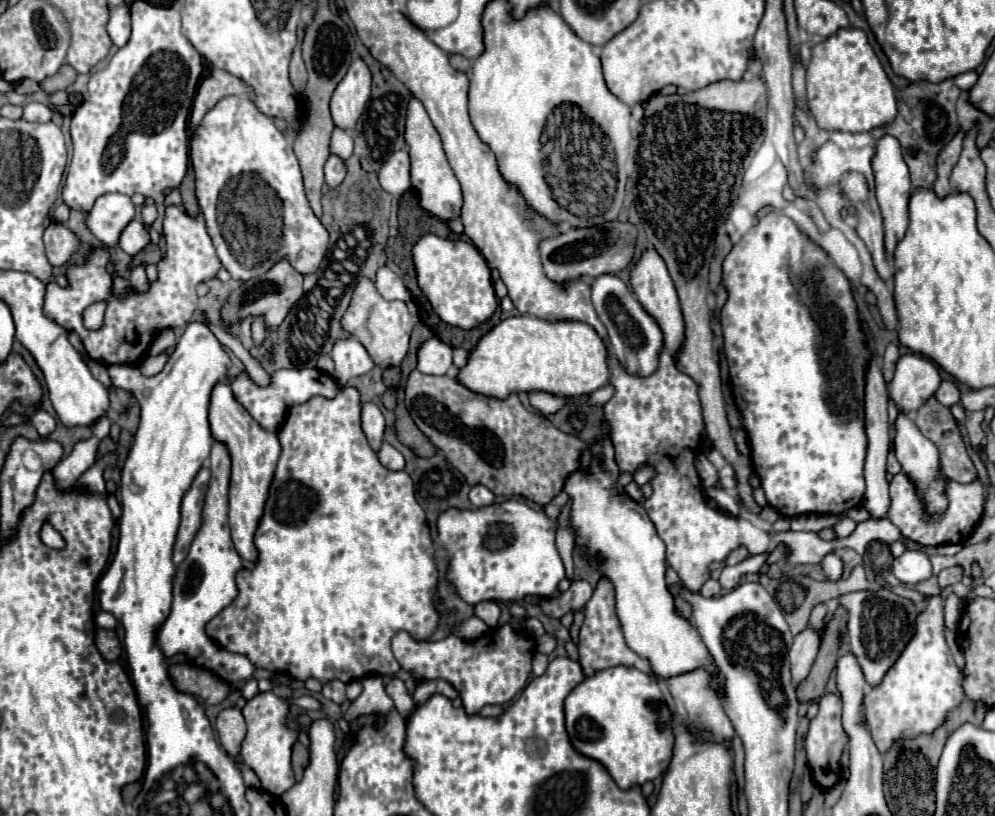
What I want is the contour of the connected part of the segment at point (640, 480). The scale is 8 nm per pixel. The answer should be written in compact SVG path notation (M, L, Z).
M642 466L633 474L633 481L639 486L649 483L651 478L655 475L655 471L650 466Z

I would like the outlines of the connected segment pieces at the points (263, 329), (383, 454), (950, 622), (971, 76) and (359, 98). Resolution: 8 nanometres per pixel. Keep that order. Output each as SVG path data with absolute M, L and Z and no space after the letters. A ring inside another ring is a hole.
M257 316L257 318L253 320L253 324L251 324L251 338L253 338L255 346L263 344L263 342L267 340L267 336L269 336L269 330L267 330L267 326L265 326L265 320L263 320L261 316Z
M383 442L383 446L379 448L377 458L379 458L379 462L381 462L385 468L389 468L389 470L403 470L403 468L405 468L405 460L403 460L401 452L395 450L395 448L393 448L391 444L387 444L387 442Z
M949 596L945 600L945 624L951 632L957 632L959 624L959 608L957 608L957 596Z
M963 72L963 74L955 76L953 82L955 82L961 90L971 90L971 88L975 86L975 80L977 80L977 78L979 78L977 72Z
M355 58L345 78L331 96L331 116L337 128L355 128L371 94L371 72L361 58Z

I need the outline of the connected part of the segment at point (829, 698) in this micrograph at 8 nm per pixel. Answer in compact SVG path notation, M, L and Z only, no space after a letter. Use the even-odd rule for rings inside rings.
M831 692L823 694L819 700L819 712L809 722L809 732L805 738L805 752L807 752L807 762L811 768L813 780L823 790L833 788L841 776L841 754L847 746L847 732L843 732L843 724L841 724L841 706L843 702L839 700L837 694L831 694Z

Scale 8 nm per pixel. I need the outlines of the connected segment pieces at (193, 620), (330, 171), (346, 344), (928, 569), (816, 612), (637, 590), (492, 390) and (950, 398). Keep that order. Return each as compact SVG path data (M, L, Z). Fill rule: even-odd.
M215 442L211 448L211 482L203 508L203 526L197 532L195 540L191 542L185 562L177 566L175 586L173 586L173 608L169 618L157 632L157 644L165 656L175 656L179 652L185 652L187 658L193 660L193 664L215 672L229 684L237 684L251 678L251 674L255 672L255 664L251 664L251 660L243 654L219 648L219 644L215 644L215 640L211 640L205 634L205 624L235 600L237 596L235 574L243 568L243 560L233 548L227 524L229 478L231 478L231 456L223 442Z
M329 156L329 160L325 162L325 182L329 188L337 188L345 178L345 162L337 156Z
M355 338L339 340L331 352L331 358L335 362L333 378L341 386L345 386L349 382L349 378L367 374L375 366L373 360L369 358L367 350L363 348L363 344L359 344L359 340L355 340Z
M905 552L901 558L893 560L891 570L901 582L907 584L917 584L933 576L933 566L925 552Z
M815 604L815 608L813 608L813 612L811 612L811 620L809 620L809 628L823 628L825 624L823 624L823 618L825 618L825 614L829 612L829 606L827 604Z
M601 438L603 444L603 454L605 454L605 468L601 468L601 464L597 460L593 460L593 468L591 468L591 476L583 476L579 471L570 474L565 481L565 492L571 496L573 500L573 510L571 510L571 526L577 532L577 544L585 546L589 556L595 556L597 552L601 552L605 556L605 562L599 564L599 570L613 582L615 586L615 598L617 598L617 616L627 640L627 646L631 650L635 650L639 656L647 658L653 666L653 672L665 680L669 676L677 676L683 672L691 672L699 666L705 666L707 672L711 674L711 682L715 688L719 688L721 678L715 678L713 674L717 672L705 644L699 638L699 632L695 628L693 622L683 620L677 610L675 610L675 602L673 596L665 584L665 544L663 540L657 536L653 522L649 520L647 512L633 500L629 500L617 486L615 480L619 476L617 464L613 460L613 448L611 442L607 438Z
M513 316L501 320L493 326L485 336L479 338L477 346L469 352L469 360L463 368L457 370L459 380L471 388L471 392L479 392L483 396L495 396L505 400L511 392L549 392L561 398L569 396L585 396L593 390L605 386L609 382L607 368L607 348L599 334L583 322L547 322L535 316Z
M943 382L939 386L939 390L935 392L935 398L945 404L945 406L953 406L959 402L959 388L955 382Z

